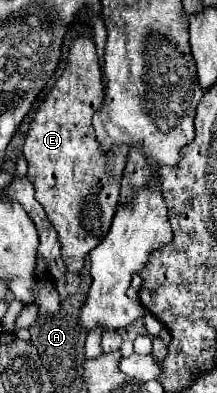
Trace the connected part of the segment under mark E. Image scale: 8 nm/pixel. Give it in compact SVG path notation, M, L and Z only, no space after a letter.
M83 36L69 50L65 72L57 78L35 114L23 146L27 178L35 188L37 202L59 234L61 258L73 274L83 270L89 252L109 232L119 204L119 184L127 162L127 154L123 152L105 156L95 138L91 118L101 108L101 100L103 88L95 44L91 36Z

